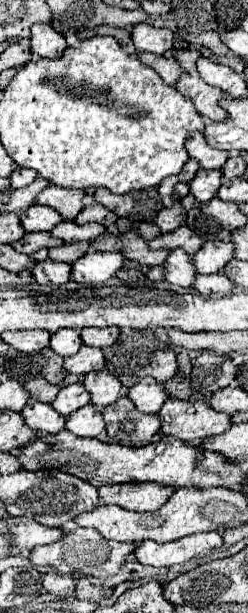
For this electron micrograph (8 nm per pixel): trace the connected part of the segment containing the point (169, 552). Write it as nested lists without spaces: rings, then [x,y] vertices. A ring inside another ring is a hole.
[[[209,531],[187,535],[185,539],[177,539],[171,543],[143,541],[135,551],[135,559],[143,565],[171,567],[177,563],[187,563],[197,555],[209,553],[215,547],[223,547],[223,535],[219,531]]]

